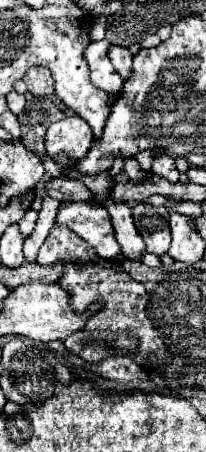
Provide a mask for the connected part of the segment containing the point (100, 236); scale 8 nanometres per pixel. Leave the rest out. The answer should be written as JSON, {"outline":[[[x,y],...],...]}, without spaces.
{"outline":[[[63,202],[57,210],[57,224],[79,234],[103,260],[115,260],[121,254],[121,246],[111,226],[111,216],[103,206],[95,206],[91,202]]]}

